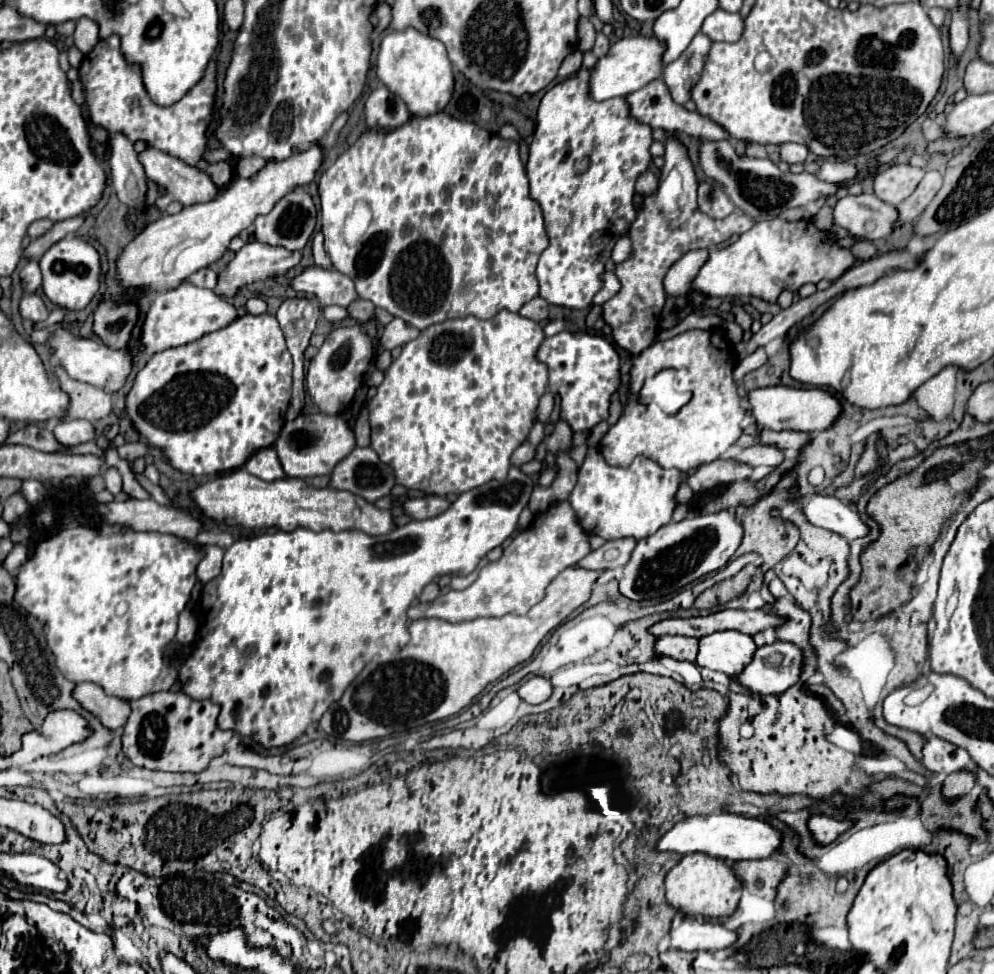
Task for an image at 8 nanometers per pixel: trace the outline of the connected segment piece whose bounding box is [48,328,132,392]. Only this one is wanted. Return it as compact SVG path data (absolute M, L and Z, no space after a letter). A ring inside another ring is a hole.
M58 328L50 336L48 346L54 350L56 362L60 362L74 380L88 382L88 384L92 384L96 388L102 388L102 390L108 390L108 392L122 390L124 384L126 384L126 378L128 378L128 374L132 370L132 356L130 356L130 350L128 348L112 350L106 344L100 344L100 342L94 342L94 340L86 340L86 338L80 338L80 336L74 336L70 330Z

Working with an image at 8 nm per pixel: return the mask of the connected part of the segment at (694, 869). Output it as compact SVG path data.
M702 852L686 854L680 864L676 864L666 876L666 898L668 902L688 914L688 916L704 916L704 918L728 918L742 896L742 882L734 876L732 866L724 860L706 856Z

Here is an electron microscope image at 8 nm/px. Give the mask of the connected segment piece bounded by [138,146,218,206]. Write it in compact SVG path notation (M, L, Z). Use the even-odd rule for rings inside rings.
M148 146L138 154L148 180L166 186L168 194L158 198L156 202L180 202L184 206L208 202L218 196L218 186L210 180L210 176L186 162L172 158L170 154Z

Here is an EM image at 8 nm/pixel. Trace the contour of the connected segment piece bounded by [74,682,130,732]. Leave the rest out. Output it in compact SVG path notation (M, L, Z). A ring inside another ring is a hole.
M78 682L74 686L74 700L112 732L122 728L130 716L130 704L126 700L104 694L104 690L92 682Z

